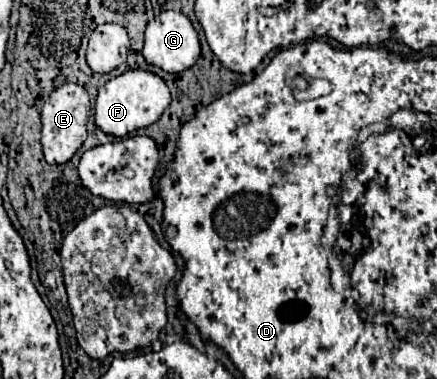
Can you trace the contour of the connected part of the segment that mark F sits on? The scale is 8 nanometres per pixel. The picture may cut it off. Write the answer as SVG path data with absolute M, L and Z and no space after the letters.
M144 69L124 71L122 75L110 79L108 83L104 83L98 89L96 107L94 107L96 125L108 135L124 137L136 129L148 127L154 121L158 121L158 117L164 113L164 109L170 105L170 101L172 101L170 91L168 91L164 79L158 77L156 73L144 71Z

